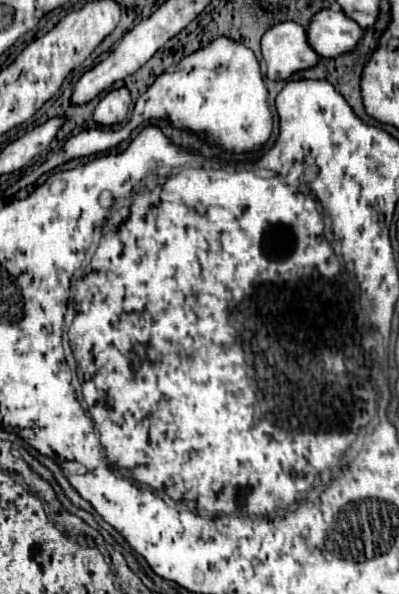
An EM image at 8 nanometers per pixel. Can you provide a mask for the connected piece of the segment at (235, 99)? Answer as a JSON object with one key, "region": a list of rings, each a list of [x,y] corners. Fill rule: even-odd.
{"region":[[[218,37],[206,47],[184,57],[178,63],[176,71],[162,73],[148,87],[148,91],[140,95],[140,99],[134,105],[134,115],[122,129],[118,131],[89,129],[66,141],[64,145],[66,159],[78,159],[112,149],[120,141],[124,141],[130,135],[130,131],[136,129],[140,123],[148,121],[150,117],[164,117],[164,115],[172,121],[172,125],[196,131],[204,135],[208,143],[222,145],[224,149],[236,153],[258,149],[268,141],[272,133],[268,91],[264,87],[260,65],[254,53],[246,45],[230,37]]]}

